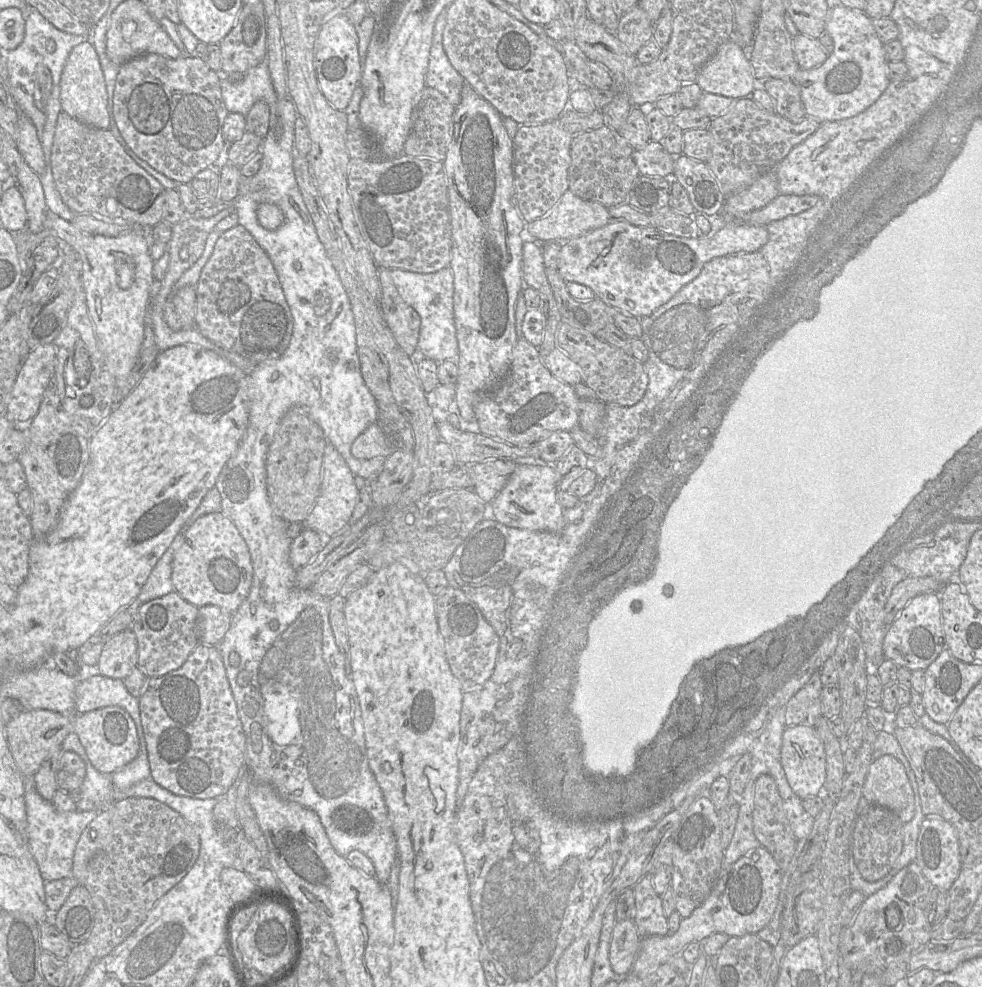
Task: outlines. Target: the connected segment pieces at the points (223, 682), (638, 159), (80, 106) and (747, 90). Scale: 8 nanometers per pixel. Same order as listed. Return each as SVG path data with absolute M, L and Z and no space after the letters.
M199 643L177 670L147 680L138 698L150 778L184 797L224 798L245 772L245 735L217 646Z
M652 140L644 148L633 151L633 159L644 176L673 177L675 157L668 153L662 142Z
M89 39L76 45L64 65L60 80L60 103L69 116L99 129L109 129L107 92L96 51Z
M733 40L725 42L717 52L702 67L697 84L704 92L718 94L734 99L751 96L757 88L758 81L755 79L748 55L749 49L741 48Z

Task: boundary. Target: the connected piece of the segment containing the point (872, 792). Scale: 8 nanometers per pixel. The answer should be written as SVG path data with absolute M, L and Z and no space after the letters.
M885 754L871 762L862 795L868 803L894 812L902 823L914 816L913 790L904 766L892 755Z

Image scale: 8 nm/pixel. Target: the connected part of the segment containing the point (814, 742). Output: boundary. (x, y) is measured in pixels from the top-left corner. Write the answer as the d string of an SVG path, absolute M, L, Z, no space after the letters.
M808 725L786 726L782 736L781 764L791 789L801 800L824 795L825 751L814 727Z

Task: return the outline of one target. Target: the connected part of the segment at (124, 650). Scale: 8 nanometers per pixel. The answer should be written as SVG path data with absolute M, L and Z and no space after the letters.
M131 629L123 630L103 642L95 671L101 676L123 680L137 667L137 641Z

